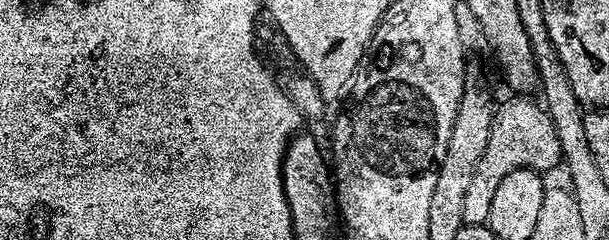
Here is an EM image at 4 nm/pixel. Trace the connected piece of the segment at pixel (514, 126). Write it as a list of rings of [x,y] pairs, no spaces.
[[[515,93],[503,104],[494,108],[489,129],[489,142],[485,145],[485,153],[481,153],[481,161],[477,161],[477,169],[469,181],[469,189],[465,192],[463,202],[464,224],[486,224],[489,217],[489,205],[493,205],[493,193],[497,193],[497,185],[501,185],[501,177],[509,177],[517,169],[524,167],[530,171],[548,173],[561,163],[561,145],[557,141],[557,133],[553,129],[553,121],[546,110],[538,102],[535,103],[523,93]]]

